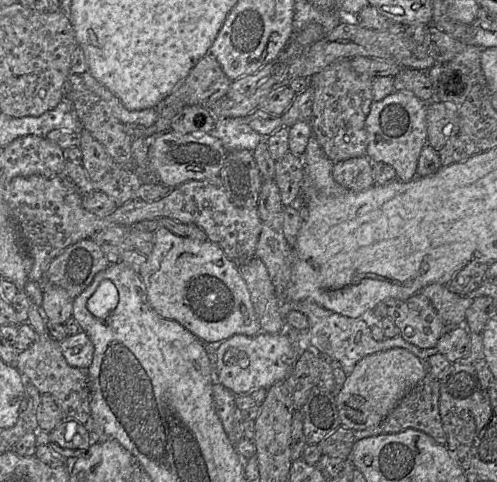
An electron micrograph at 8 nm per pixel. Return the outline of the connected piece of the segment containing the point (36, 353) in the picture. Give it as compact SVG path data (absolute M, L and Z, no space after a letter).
M49 333L37 336L36 341L28 349L19 351L16 368L41 394L49 394L54 398L65 419L73 419L85 425L91 415L87 371L70 366L60 350L59 342Z

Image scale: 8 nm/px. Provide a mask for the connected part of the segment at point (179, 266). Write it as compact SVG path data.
M159 227L154 235L154 248L141 266L139 276L145 284L149 304L161 317L178 322L211 349L234 335L255 336L262 331L239 267L218 244L177 236L165 227Z

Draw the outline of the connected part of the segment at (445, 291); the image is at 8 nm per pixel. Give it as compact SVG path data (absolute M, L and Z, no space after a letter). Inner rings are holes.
M430 284L421 290L434 306L447 331L465 323L466 310L473 299L453 293L445 284Z

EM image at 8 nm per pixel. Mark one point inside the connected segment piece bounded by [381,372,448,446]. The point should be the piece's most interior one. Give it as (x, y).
(419, 409)

